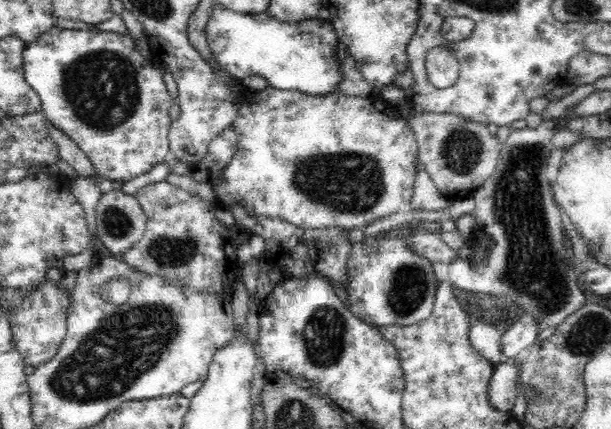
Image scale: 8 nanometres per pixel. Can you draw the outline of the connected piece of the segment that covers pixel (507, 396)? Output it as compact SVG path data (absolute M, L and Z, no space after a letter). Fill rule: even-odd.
M513 361L495 364L489 376L486 398L496 411L511 411L516 403L516 379L518 372Z

